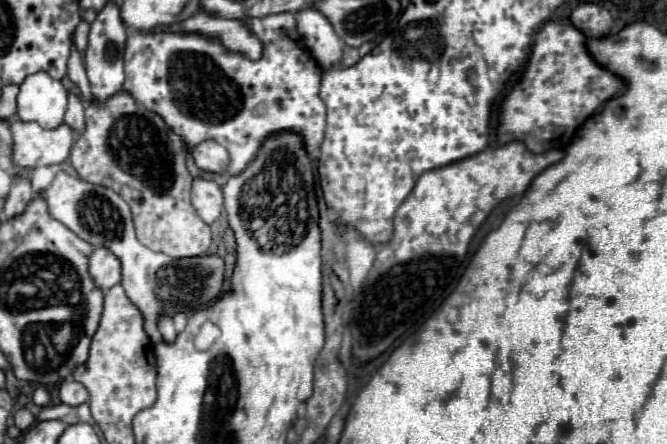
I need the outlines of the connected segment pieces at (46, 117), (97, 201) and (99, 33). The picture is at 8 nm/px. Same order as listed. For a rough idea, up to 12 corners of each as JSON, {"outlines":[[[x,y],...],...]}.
{"outlines":[[[47,72],[19,84],[17,118],[53,128],[67,90]],[[59,170],[49,214],[121,260],[153,344],[159,318],[213,304],[225,262],[135,238],[113,190]],[[113,2],[89,32],[85,66],[91,92],[121,90],[127,28]]]}

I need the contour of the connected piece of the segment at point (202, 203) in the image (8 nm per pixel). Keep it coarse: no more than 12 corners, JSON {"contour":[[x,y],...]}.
{"contour":[[193,180],[191,204],[205,224],[223,212],[215,182]]}

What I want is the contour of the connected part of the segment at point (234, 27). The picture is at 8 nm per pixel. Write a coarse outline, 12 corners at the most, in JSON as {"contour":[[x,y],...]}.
{"contour":[[197,12],[163,30],[201,30],[221,38],[229,50],[261,56],[261,42],[243,20],[211,18]]}

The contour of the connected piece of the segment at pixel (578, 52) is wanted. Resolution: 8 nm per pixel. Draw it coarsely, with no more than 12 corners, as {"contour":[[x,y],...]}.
{"contour":[[547,22],[497,144],[565,148],[623,88],[575,26]]}

